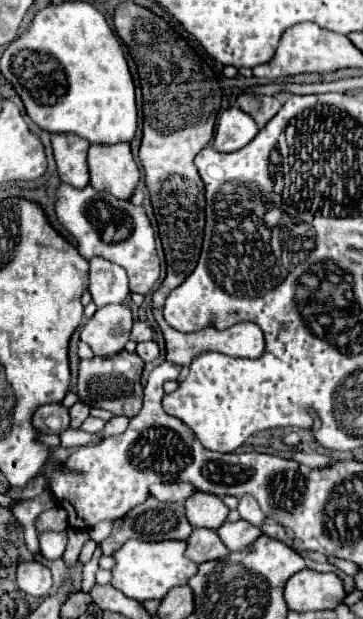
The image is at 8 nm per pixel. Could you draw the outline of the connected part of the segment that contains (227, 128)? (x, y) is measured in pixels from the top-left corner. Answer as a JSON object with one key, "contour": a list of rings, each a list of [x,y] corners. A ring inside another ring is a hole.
{"contour":[[[226,108],[216,124],[214,148],[218,152],[234,152],[244,148],[258,134],[256,122],[240,108]]]}

